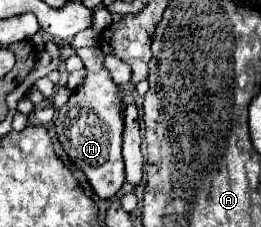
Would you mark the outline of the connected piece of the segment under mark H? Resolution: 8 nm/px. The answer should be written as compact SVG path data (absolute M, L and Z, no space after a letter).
M83 47L77 49L81 57L87 77L73 91L69 101L57 111L55 129L57 137L67 151L69 159L89 177L91 187L101 199L113 199L125 183L123 169L123 93L119 85L113 83L109 71L103 67L103 51L99 47Z

